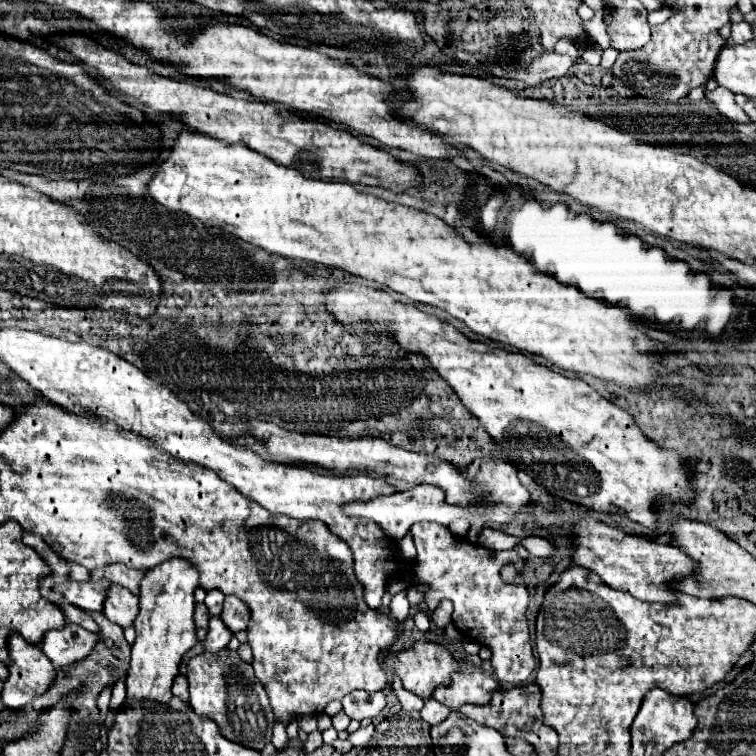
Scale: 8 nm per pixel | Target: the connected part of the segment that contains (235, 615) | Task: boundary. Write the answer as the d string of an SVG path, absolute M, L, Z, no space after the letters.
M226 596L220 620L226 624L226 628L232 634L236 634L240 630L246 630L246 624L250 620L248 618L248 606L242 604L242 600L236 600L236 596Z

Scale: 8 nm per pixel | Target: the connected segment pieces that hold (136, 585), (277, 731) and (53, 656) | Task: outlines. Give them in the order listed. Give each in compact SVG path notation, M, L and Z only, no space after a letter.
M114 564L114 566L110 566L110 568L100 568L100 570L92 572L92 578L94 578L96 582L106 578L106 580L110 580L112 584L118 584L118 586L128 588L130 592L138 594L138 590L140 590L140 580L144 578L144 572L132 570L132 568L124 566L124 564Z
M276 724L276 726L274 726L274 738L272 738L272 744L274 744L278 750L288 748L290 740L288 740L288 736L286 736L286 726L284 726L284 724Z
M68 624L64 630L48 632L40 648L56 668L62 668L88 658L98 642L100 642L98 634L88 632L78 624Z

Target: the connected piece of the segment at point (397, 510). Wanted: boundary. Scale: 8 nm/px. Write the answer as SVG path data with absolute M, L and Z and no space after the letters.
M418 484L408 492L398 492L392 496L380 496L376 500L370 500L368 504L346 504L344 512L352 514L352 516L366 516L370 520L376 520L384 532L388 532L388 536L392 540L402 540L406 536L406 532L416 524L426 519L434 520L444 524L444 519L451 516L460 516L462 508L446 504L446 492L438 486L428 486L428 484Z

